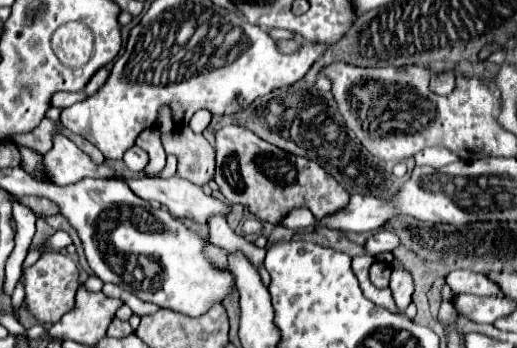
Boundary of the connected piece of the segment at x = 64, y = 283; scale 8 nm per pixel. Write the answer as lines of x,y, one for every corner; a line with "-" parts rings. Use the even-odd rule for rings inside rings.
42,254
40,260
30,266
24,274
24,284
26,284
26,304
28,310
38,318
38,322
50,326
58,322
68,310
74,308
76,302
76,290
78,282
74,282
74,262
70,256
64,254

